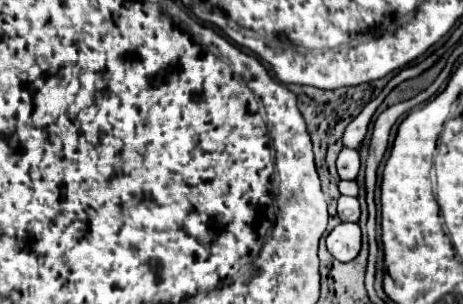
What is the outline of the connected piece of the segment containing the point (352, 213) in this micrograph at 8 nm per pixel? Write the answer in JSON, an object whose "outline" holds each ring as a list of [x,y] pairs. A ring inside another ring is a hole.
{"outline":[[[339,197],[337,201],[337,215],[341,221],[357,221],[359,219],[359,201],[357,197]]]}

